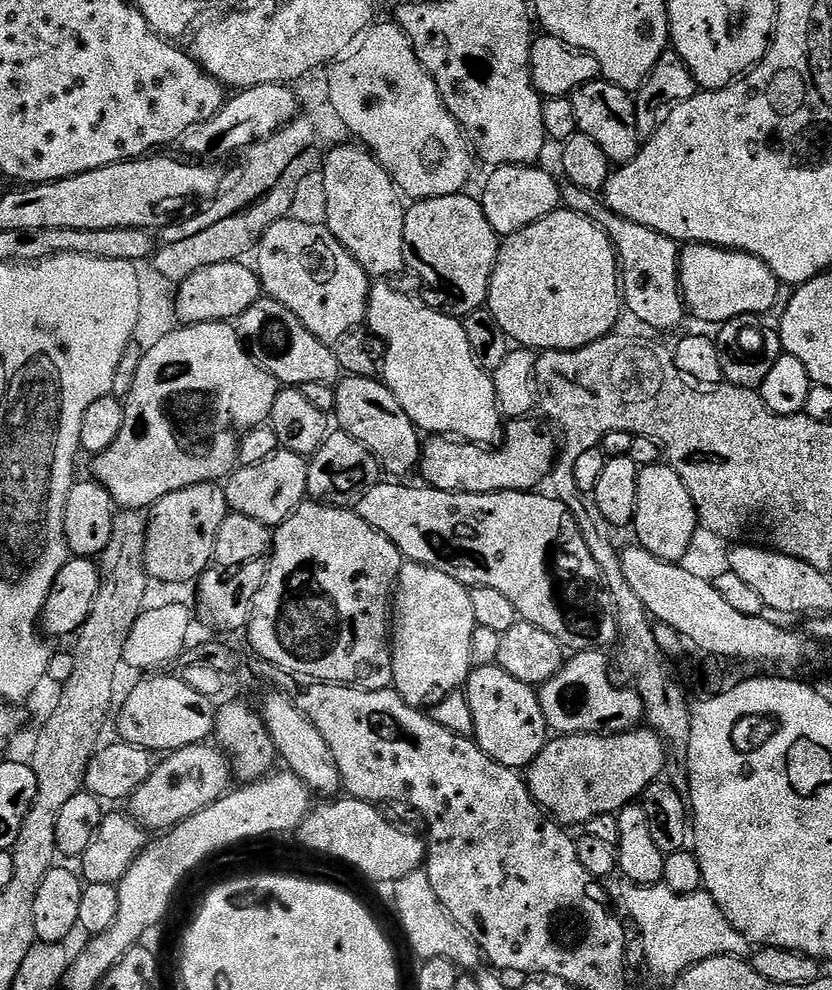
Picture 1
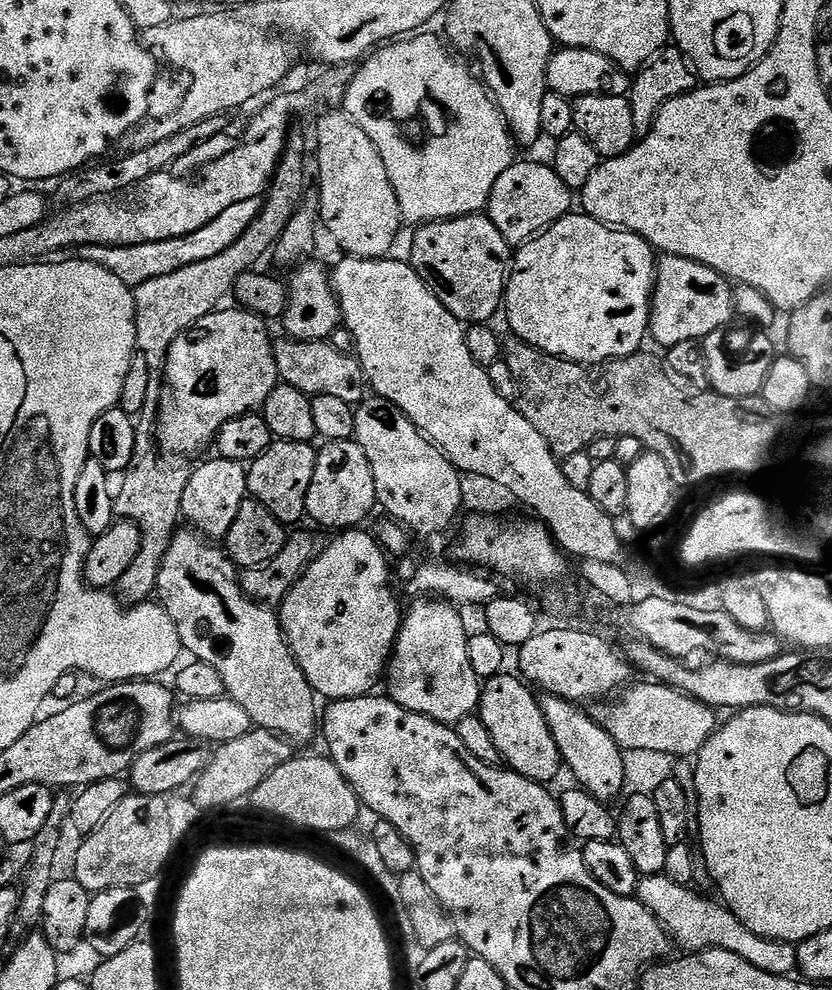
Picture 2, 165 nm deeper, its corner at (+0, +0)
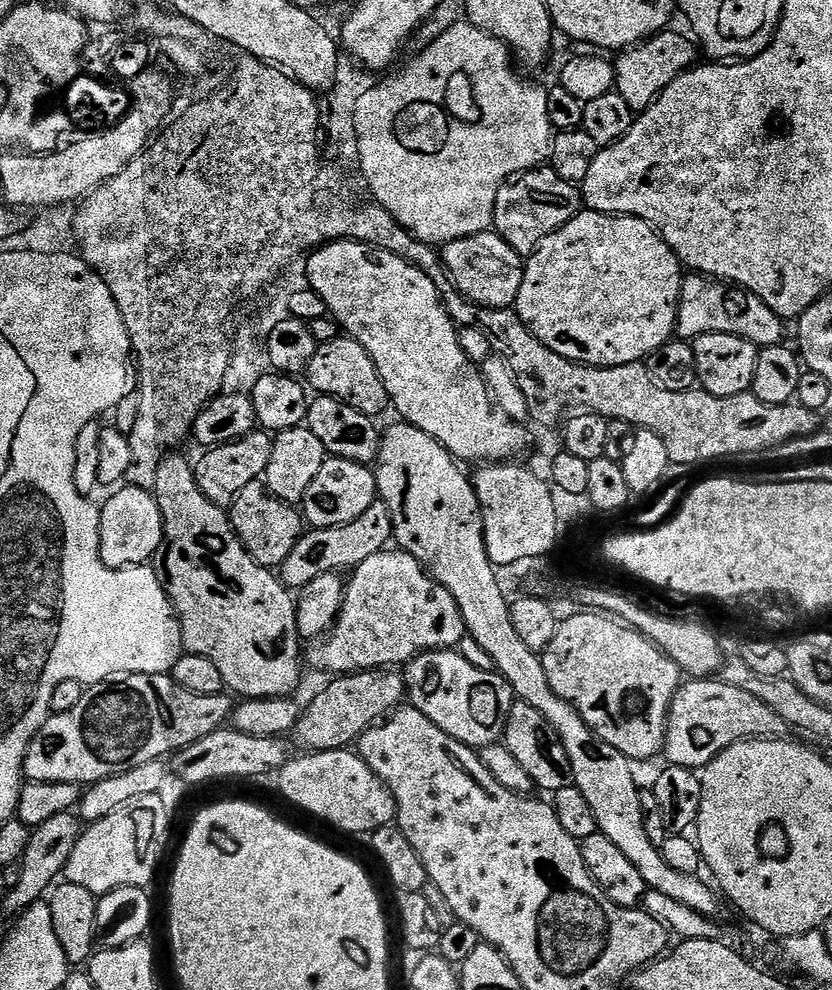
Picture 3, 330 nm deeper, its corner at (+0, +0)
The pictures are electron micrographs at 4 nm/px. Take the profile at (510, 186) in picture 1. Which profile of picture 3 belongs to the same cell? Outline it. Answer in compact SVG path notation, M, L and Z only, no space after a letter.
M537 166L531 172L521 172L502 184L494 202L494 231L520 255L527 258L535 252L554 230L566 226L582 211L582 192L577 185L558 178L550 166Z

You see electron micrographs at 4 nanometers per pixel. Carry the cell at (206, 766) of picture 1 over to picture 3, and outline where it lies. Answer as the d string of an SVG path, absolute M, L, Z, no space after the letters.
M396 670L340 674L329 680L332 681L309 702L308 708L306 704L294 729L294 737L304 747L301 749L309 753L333 752L335 748L355 745L365 730L401 707L406 696L404 677Z

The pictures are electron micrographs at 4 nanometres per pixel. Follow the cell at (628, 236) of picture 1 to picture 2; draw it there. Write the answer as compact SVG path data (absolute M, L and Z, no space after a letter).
M670 256L659 257L656 266L656 285L652 287L652 313L648 319L648 331L651 339L656 339L664 350L678 346L678 342L691 340L703 342L714 330L729 327L734 317L734 288L727 276L702 262L690 258Z

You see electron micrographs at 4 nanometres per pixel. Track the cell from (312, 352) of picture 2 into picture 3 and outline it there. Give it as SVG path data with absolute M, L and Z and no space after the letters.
M341 338L319 345L314 358L310 358L308 363L306 384L313 393L338 398L338 402L346 402L346 406L354 406L354 410L373 418L380 418L390 408L386 386L382 386L382 378L370 354L362 350L357 340Z

